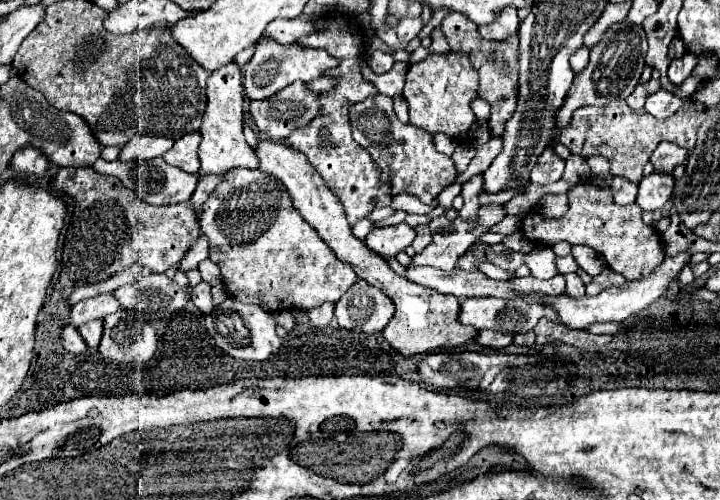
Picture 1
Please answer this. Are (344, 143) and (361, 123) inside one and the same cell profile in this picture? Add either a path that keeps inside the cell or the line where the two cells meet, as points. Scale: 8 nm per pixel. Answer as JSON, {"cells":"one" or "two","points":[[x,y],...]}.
{"cells":"two","points":[[379,93],[366,98],[364,102],[352,104],[349,109],[349,117],[354,140],[370,153],[373,163],[376,163],[379,183],[381,184]]}

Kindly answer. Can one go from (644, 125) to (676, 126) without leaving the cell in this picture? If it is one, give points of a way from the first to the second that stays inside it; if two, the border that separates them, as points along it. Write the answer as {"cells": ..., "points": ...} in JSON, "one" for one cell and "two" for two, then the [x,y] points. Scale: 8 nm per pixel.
{"cells":"one","points":[[670,132]]}

